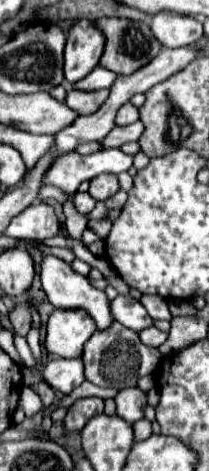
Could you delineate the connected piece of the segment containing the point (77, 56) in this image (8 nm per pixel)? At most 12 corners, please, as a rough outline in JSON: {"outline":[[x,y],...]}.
{"outline":[[72,25],[64,79],[78,83],[100,61],[104,35]]}

